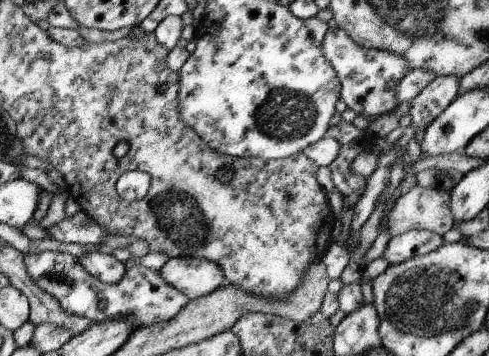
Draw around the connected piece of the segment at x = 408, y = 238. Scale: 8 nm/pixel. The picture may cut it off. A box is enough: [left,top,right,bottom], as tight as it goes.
[382,230,444,264]

